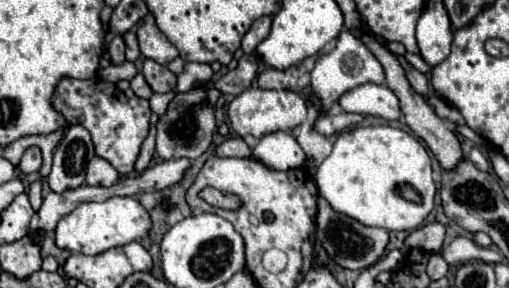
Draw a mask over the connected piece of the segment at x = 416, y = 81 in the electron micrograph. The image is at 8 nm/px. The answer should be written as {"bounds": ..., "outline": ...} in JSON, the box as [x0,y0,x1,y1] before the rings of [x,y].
{"bounds":[399,56,429,100],"outline":[[[399,56],[399,60],[401,60],[401,64],[403,64],[403,68],[405,68],[405,72],[407,72],[407,80],[409,80],[409,84],[427,100],[429,98],[429,82],[427,82],[427,78],[421,74],[421,72],[417,72],[413,66],[409,66],[407,62],[405,62],[405,58],[403,56]]]}

